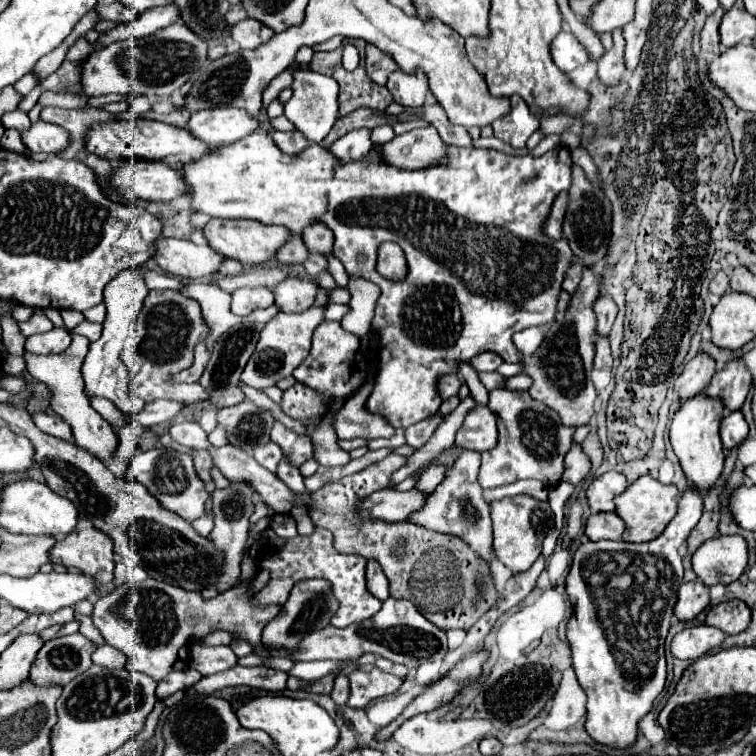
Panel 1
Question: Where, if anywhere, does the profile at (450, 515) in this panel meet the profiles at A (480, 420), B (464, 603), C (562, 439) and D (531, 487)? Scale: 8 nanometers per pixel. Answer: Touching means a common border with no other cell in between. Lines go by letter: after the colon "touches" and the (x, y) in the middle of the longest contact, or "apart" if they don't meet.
A: touches (473, 449)
B: touches (451, 534)
C: touches (478, 473)
D: touches (484, 498)

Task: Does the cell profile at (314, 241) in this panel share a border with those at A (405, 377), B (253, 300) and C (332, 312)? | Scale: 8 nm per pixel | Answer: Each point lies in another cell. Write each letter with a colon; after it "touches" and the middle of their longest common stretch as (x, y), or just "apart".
A: touches (327, 228)
B: apart
C: apart

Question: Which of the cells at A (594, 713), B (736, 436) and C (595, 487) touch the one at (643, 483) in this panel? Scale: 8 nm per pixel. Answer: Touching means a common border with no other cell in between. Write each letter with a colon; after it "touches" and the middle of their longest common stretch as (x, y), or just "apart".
A: touches (663, 529)
B: apart
C: touches (617, 495)

